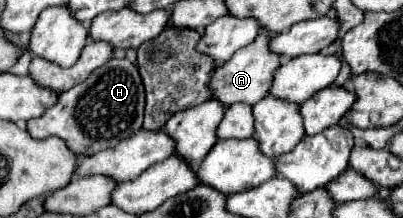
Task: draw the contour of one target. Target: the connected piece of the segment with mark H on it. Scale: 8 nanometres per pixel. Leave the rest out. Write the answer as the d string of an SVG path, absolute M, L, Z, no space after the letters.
M113 58L95 72L91 72L85 82L73 86L67 92L61 92L57 102L47 108L43 116L27 120L27 132L33 138L57 136L65 140L67 148L77 156L87 152L95 154L113 148L121 140L141 130L143 108L145 92L137 64L129 62L127 58Z

